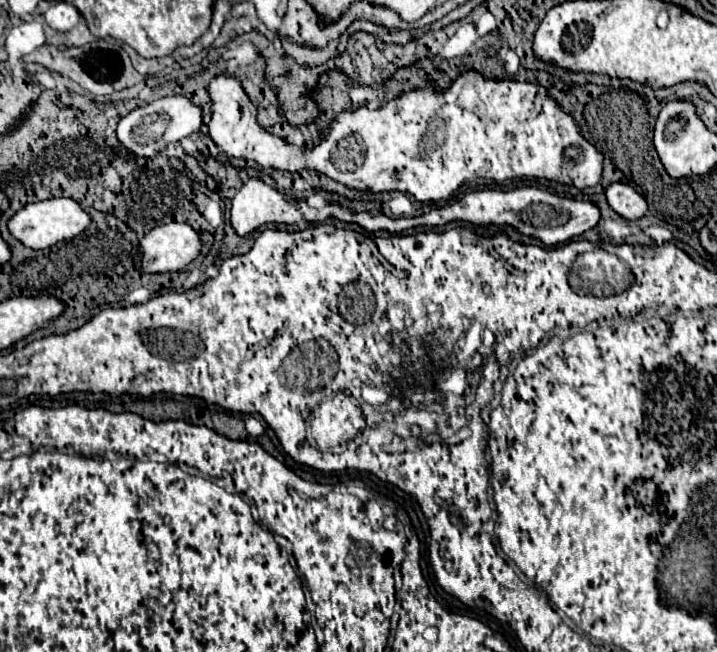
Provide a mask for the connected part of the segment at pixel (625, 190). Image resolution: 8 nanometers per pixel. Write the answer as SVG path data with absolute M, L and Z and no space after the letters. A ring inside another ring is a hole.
M613 183L605 189L605 197L609 207L621 215L627 221L635 221L641 219L647 213L647 203L645 199L631 189L631 185L623 185L623 183Z

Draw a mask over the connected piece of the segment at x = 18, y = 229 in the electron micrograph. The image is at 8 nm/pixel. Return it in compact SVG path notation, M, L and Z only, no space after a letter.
M59 197L59 199L47 199L47 201L25 205L7 221L7 229L9 229L11 237L21 241L25 247L47 249L47 247L57 245L59 241L67 241L67 239L79 235L83 229L89 227L89 223L91 223L89 215L81 209L81 205L77 201Z

